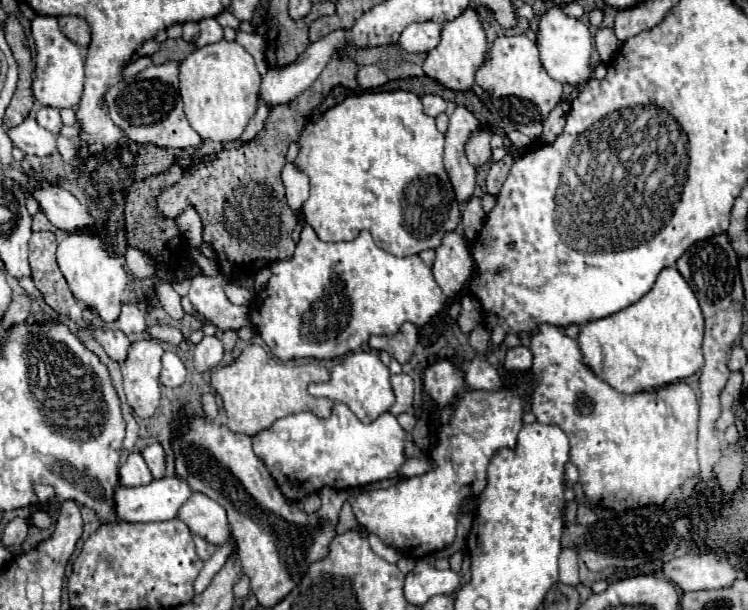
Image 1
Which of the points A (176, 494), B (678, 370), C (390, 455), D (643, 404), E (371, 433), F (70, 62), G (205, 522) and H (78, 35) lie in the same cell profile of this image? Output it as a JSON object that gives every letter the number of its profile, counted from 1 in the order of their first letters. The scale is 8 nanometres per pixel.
{"A":1,"B":2,"C":3,"D":4,"E":3,"F":5,"G":6,"H":7}

